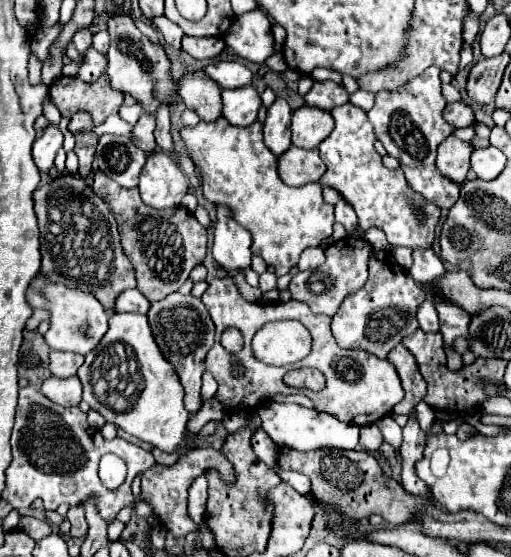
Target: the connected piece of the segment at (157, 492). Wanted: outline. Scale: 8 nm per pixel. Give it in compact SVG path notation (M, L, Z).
M197 447L177 459L175 465L163 467L163 465L153 465L145 475L141 475L141 499L153 505L155 515L161 519L161 525L167 527L175 537L185 537L189 531L195 531L195 523L187 515L187 491L191 483L203 475L209 467L215 467L225 483L235 481L235 471L233 465L229 463L227 457L223 457L221 451L215 451L211 447Z

